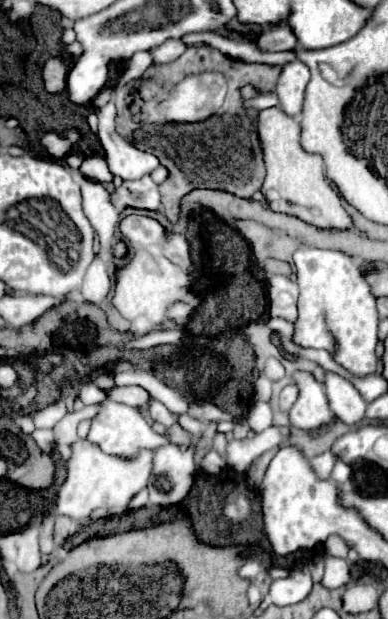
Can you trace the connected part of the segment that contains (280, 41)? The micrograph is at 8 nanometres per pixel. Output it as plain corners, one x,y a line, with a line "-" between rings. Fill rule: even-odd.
279,25
279,27
263,27
263,33
257,41
257,45
263,51
289,51
289,49
297,49
299,41
295,41
295,33
291,33
291,29
287,29
287,25

